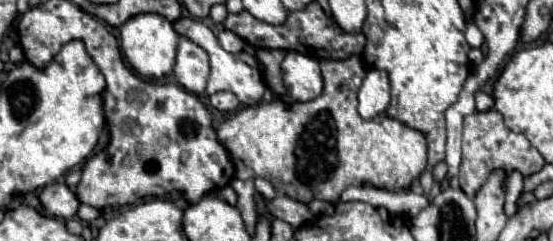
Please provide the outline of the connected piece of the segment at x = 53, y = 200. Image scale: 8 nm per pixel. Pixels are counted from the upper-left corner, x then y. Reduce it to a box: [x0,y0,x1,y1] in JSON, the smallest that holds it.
[40,182,80,218]

